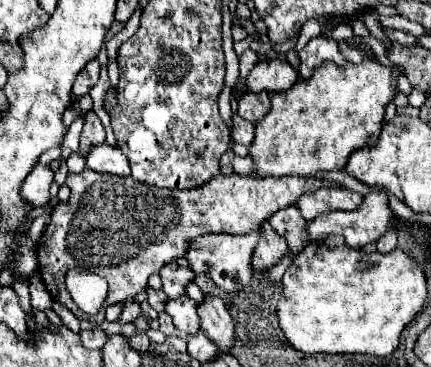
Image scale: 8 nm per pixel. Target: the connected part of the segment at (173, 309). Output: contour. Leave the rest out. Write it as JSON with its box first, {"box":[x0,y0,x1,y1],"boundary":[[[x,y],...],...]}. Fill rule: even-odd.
{"box":[165,296,199,334],"boundary":[[[179,296],[177,300],[165,302],[165,312],[173,318],[173,324],[183,334],[195,334],[199,330],[199,316],[197,316],[197,302],[189,296]]]}

